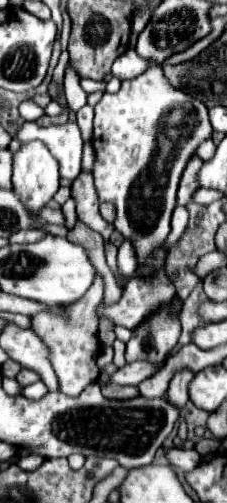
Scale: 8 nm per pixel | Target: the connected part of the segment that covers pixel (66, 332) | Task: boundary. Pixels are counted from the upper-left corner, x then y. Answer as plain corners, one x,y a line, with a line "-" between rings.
97,273
97,279
93,279
93,287
89,287
89,291
81,299
77,299
77,303
63,305
65,315
53,315
51,311
41,311
41,315
31,317
31,329
49,347
49,359
59,377
61,391
71,397
79,395
101,373
99,367
95,365
95,359
101,351
97,335
97,307
103,301
103,287
105,287
103,275

